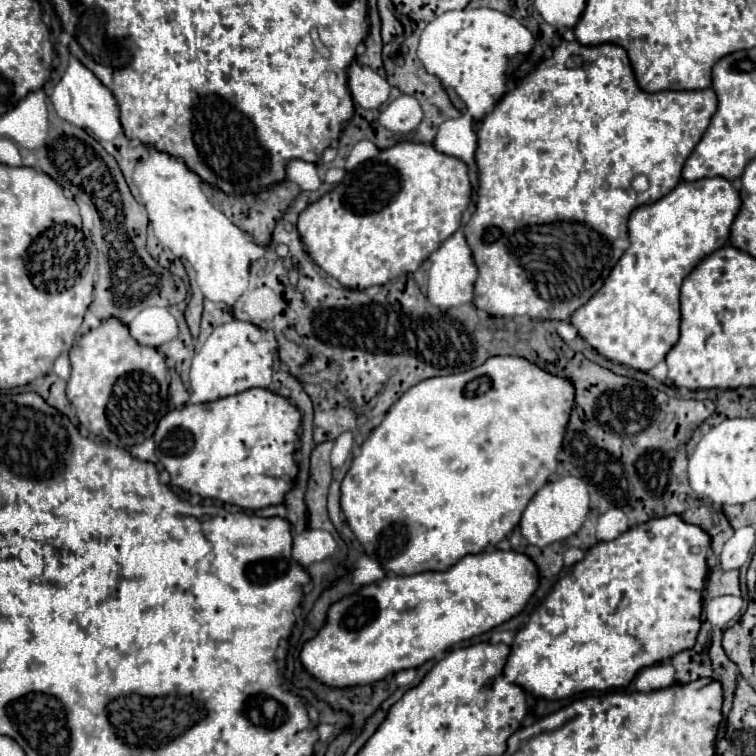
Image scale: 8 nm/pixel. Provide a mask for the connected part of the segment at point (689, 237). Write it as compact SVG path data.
M723 177L681 181L653 205L637 207L629 217L629 249L603 289L571 315L579 335L609 361L649 371L679 341L679 289L699 261L721 249L741 209L739 193Z

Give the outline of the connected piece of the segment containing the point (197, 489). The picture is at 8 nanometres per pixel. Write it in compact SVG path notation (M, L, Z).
M257 387L257 389L247 389L247 391L239 393L239 395L223 397L223 399L211 401L211 403L197 403L197 405L195 403L187 403L187 405L179 407L179 409L173 409L173 411L169 411L163 417L163 421L159 421L157 431L155 431L153 437L155 437L155 445L157 445L157 457L165 465L165 469L169 471L173 485L177 485L183 491L189 491L193 495L199 495L203 499L219 499L223 503L231 503L231 505L237 505L237 507L243 507L243 509L257 511L257 509L263 509L263 507L269 507L269 505L283 503L285 501L285 493L295 487L295 479L299 475L299 465L295 461L295 445L299 441L299 435L297 435L299 427L301 427L301 413L299 413L299 409L295 405L289 403L289 399L285 399L279 393L273 393L269 389Z

